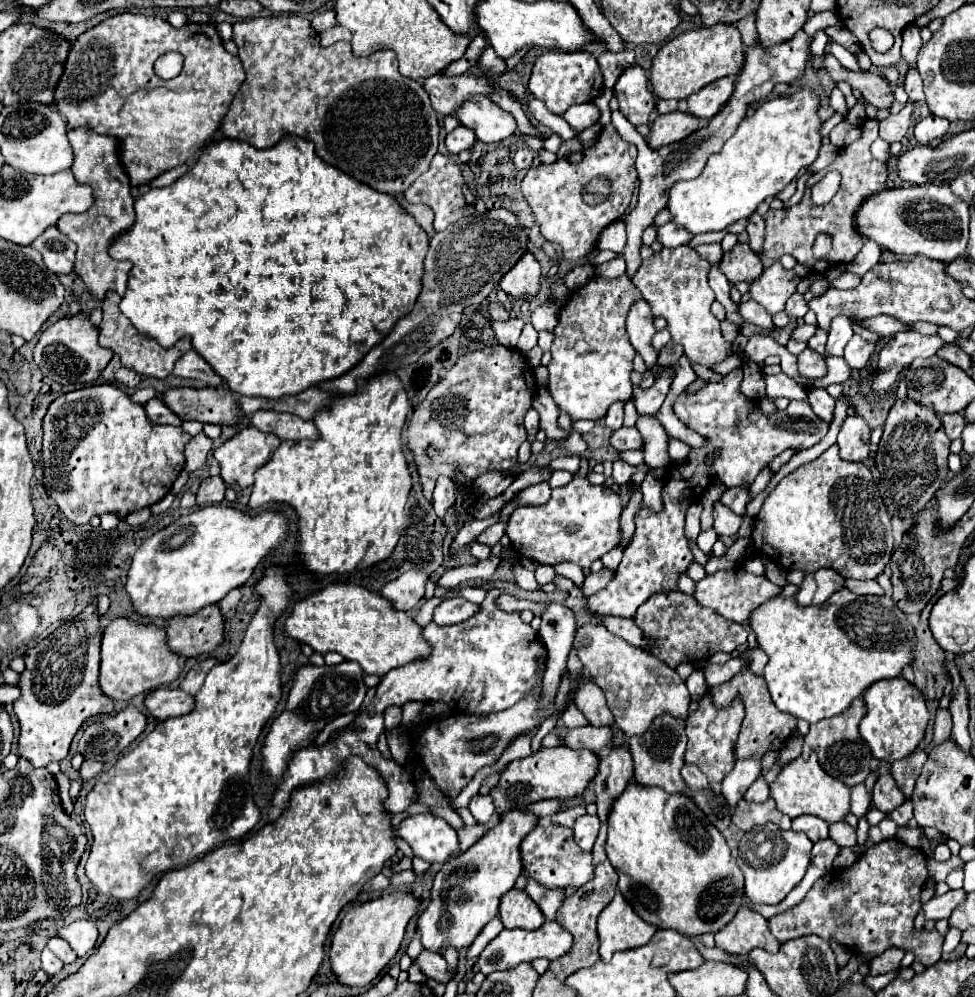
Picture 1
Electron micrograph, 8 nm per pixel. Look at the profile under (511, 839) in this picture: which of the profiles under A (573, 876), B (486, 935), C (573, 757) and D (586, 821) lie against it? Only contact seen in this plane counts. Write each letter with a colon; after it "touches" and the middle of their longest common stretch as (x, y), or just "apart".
A: touches (519, 846)
B: touches (481, 929)
C: touches (511, 809)
D: apart

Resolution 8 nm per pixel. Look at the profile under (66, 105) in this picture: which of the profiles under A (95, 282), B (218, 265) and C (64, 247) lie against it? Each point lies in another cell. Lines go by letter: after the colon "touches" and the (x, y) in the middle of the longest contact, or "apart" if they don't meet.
A: touches (117, 147)
B: touches (200, 150)
C: apart

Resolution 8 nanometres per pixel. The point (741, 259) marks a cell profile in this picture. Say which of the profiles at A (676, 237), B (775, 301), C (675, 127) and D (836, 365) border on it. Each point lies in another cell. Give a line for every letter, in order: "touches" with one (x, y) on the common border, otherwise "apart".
A: apart
B: touches (759, 276)
C: apart
D: apart

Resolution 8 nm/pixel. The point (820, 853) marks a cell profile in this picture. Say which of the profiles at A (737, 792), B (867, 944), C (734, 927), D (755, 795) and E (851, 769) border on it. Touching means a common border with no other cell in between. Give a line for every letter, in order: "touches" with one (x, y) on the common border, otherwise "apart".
A: apart
B: touches (803, 897)
C: touches (755, 911)
D: apart
E: apart

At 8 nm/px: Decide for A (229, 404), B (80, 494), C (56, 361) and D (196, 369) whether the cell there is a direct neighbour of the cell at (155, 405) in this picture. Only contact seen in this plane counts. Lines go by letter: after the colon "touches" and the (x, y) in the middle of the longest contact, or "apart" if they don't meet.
A: touches (171, 409)
B: touches (155, 422)
C: apart
D: apart

